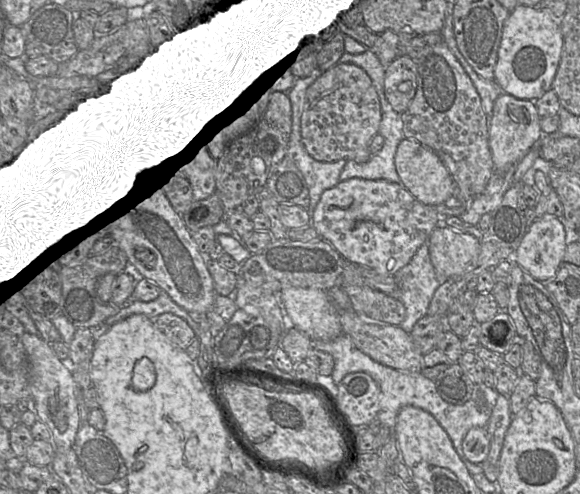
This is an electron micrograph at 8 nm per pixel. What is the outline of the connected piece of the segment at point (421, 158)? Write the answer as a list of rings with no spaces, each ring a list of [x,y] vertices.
[[[415,139],[401,140],[395,154],[395,167],[401,184],[424,205],[441,205],[456,194],[457,184],[439,156]]]

